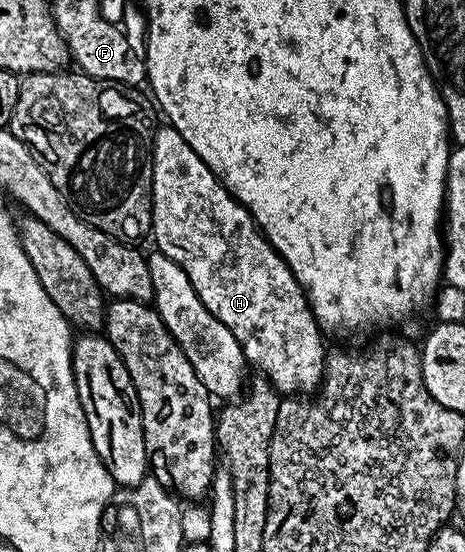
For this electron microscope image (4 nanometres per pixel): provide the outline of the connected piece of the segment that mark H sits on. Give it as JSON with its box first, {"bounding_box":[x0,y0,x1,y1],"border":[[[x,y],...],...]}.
{"bounding_box":[150,125,326,397],"border":[[[171,125],[157,126],[152,136],[152,230],[150,235],[151,238],[156,238],[155,250],[170,257],[170,261],[178,261],[178,265],[186,269],[186,277],[190,277],[190,285],[194,285],[194,293],[198,293],[202,305],[206,305],[206,309],[210,309],[210,313],[214,313],[214,317],[218,317],[218,321],[222,321],[222,325],[226,325],[226,329],[234,333],[238,345],[244,351],[245,360],[251,366],[253,363],[260,370],[257,372],[267,379],[281,396],[292,397],[297,393],[312,393],[319,388],[324,381],[326,350],[324,351],[323,337],[325,336],[322,334],[320,324],[316,322],[311,305],[308,304],[308,296],[304,294],[304,288],[300,286],[300,282],[294,277],[294,273],[286,265],[283,257],[269,245],[267,237],[260,232],[250,212],[225,189],[219,177],[208,168],[206,161],[202,161],[202,157],[198,157],[198,153],[194,153],[194,149],[186,145],[182,133],[178,133],[178,129],[174,129]]]}

